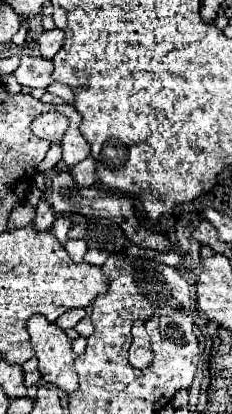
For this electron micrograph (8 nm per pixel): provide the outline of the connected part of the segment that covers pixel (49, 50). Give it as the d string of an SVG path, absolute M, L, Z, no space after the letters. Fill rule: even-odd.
M49 30L49 32L43 32L41 36L39 36L39 54L43 56L43 58L47 58L47 60L51 60L59 50L61 50L61 46L63 46L63 38L65 38L65 34L61 34L61 30Z

